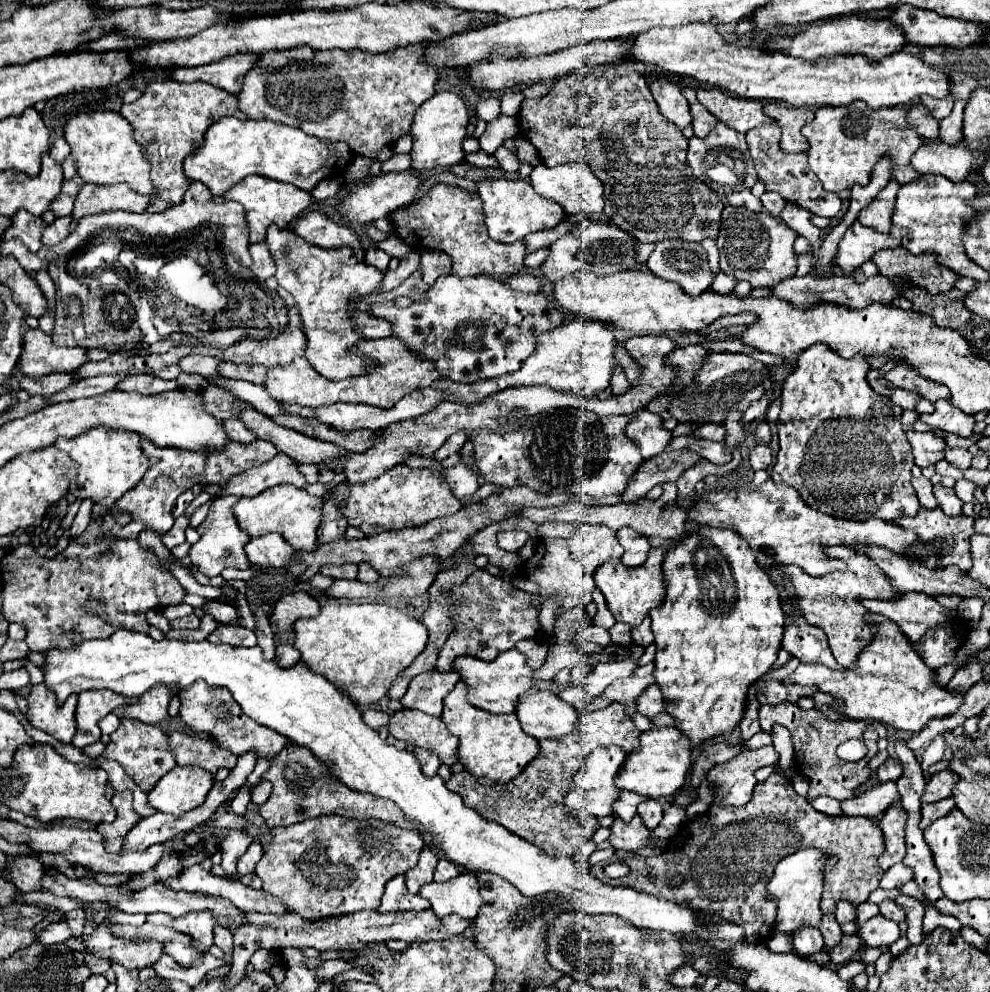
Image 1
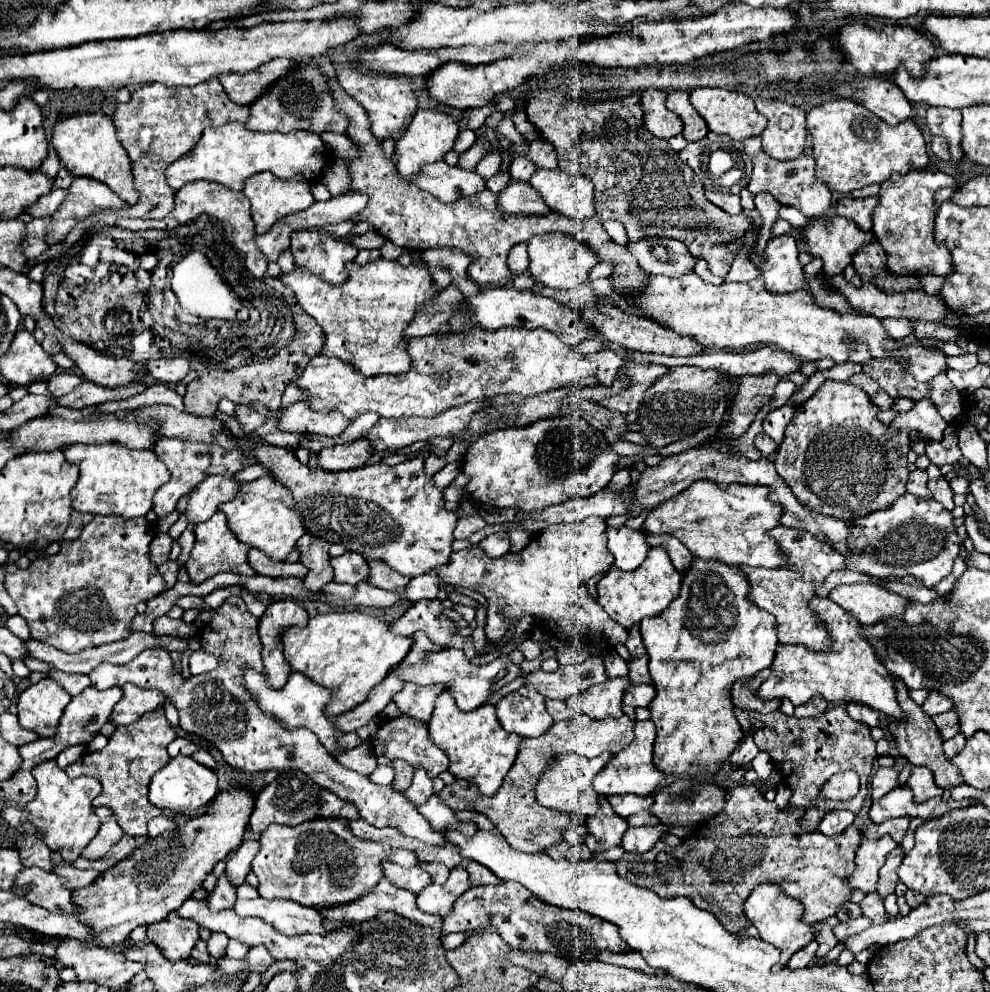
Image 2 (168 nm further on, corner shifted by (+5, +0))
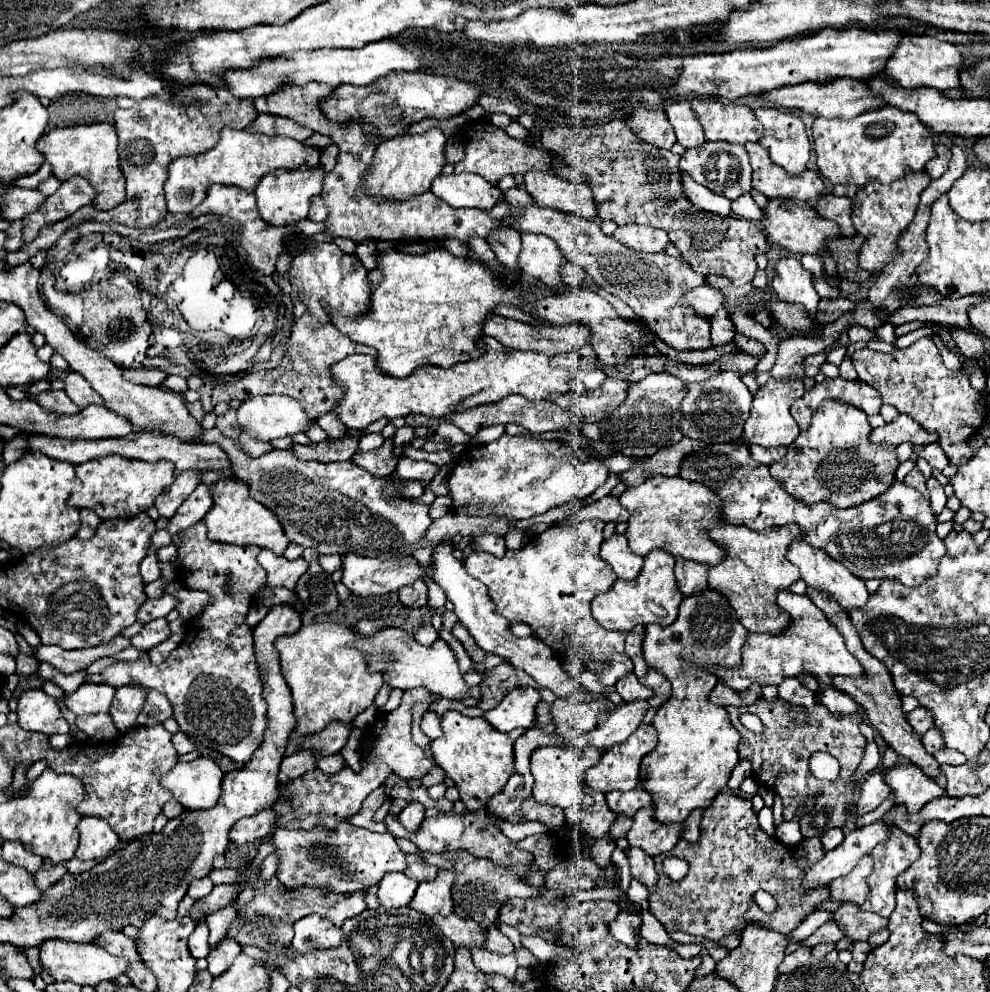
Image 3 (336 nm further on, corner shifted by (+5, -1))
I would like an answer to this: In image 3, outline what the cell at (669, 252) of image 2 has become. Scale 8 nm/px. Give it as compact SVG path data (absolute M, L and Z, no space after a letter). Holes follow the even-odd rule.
M634 223L618 227L612 233L612 237L636 251L646 251L646 253L662 253L666 249L666 245L670 243L668 235L662 229L634 225Z

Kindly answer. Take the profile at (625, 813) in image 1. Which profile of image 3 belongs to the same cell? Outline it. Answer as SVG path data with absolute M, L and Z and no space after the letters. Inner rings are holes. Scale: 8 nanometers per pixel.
M642 787L632 791L610 791L606 793L606 803L614 813L626 813L632 817L638 809L650 805L650 793L646 793Z

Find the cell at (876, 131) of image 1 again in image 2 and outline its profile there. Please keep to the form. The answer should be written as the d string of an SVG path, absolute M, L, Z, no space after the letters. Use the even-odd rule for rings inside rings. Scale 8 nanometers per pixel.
M848 98L814 106L808 112L808 132L814 144L816 180L822 180L830 190L842 194L870 184L882 184L892 172L906 174L928 164L926 142L916 124L904 120L898 126L890 126Z

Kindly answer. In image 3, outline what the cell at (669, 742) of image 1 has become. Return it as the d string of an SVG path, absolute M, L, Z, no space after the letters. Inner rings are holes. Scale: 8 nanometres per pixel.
M642 723L642 725L638 727L638 731L630 735L630 739L626 739L624 743L614 745L612 749L606 749L606 751L602 753L600 761L586 771L586 775L584 775L586 785L592 787L592 789L596 789L596 791L602 791L602 793L614 791L614 789L618 789L618 791L636 789L636 787L640 785L640 761L642 761L642 757L644 757L646 753L650 753L650 751L656 747L656 743L658 743L658 733L656 733L656 729L654 729L652 725Z

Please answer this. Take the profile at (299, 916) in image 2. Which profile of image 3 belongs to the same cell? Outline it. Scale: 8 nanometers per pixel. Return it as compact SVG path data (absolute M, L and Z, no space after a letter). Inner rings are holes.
M318 915L304 917L294 923L294 939L292 947L298 953L314 953L316 949L332 949L342 941L342 931L332 921L322 919Z

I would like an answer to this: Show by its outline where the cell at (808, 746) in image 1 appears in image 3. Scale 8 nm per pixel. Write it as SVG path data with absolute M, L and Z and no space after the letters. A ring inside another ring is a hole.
M758 699L756 703L746 705L746 707L738 707L738 709L736 707L726 707L726 711L730 715L732 725L742 735L740 745L738 745L740 759L746 759L746 761L752 763L752 777L758 781L758 785L770 789L772 793L776 793L782 799L786 821L794 821L796 819L794 811L800 807L800 803L806 797L816 795L816 791L822 791L818 795L818 805L806 817L798 819L802 835L804 837L820 837L820 833L824 833L826 829L840 827L846 821L846 817L850 815L850 805L856 799L856 795L854 795L856 785L850 783L850 777L858 769L858 765L862 761L862 755L864 755L864 747L868 743L866 737L858 729L858 725L862 723L862 717L858 713L834 717L820 703L816 703L812 707L800 707L800 705L790 705L782 699L776 699L776 701ZM742 713L754 713L762 721L764 731L760 735L748 731L738 719ZM816 751L830 753L832 757L838 759L838 763L840 763L838 781L820 781L810 773L808 759ZM820 811L828 813L828 823L824 827L816 827L812 823L812 819Z

